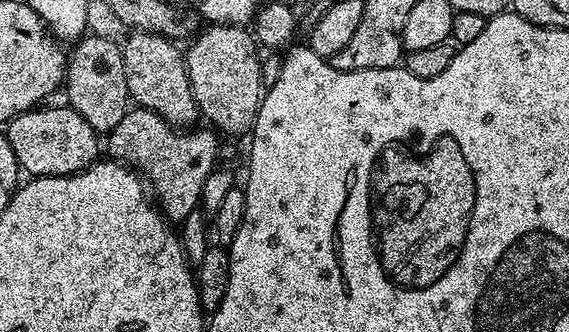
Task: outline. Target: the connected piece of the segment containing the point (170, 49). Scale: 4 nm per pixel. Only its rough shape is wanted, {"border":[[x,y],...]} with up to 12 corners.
{"border":[[143,30],[123,53],[130,99],[173,126],[199,109],[182,47]]}

